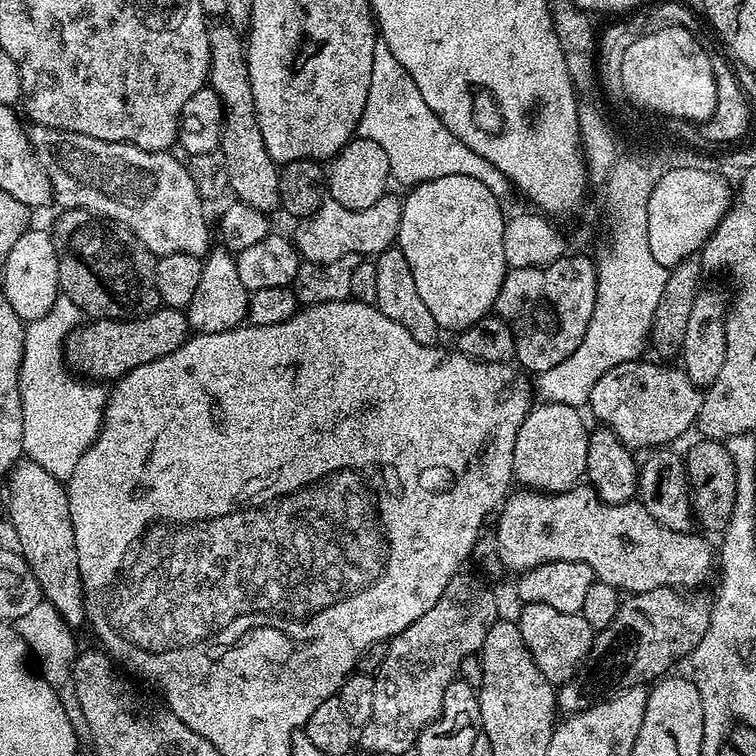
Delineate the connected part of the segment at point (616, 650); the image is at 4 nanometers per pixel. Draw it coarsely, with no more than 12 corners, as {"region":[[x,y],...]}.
{"region":[[638,592],[595,633],[564,714],[655,682],[691,657],[712,600]]}

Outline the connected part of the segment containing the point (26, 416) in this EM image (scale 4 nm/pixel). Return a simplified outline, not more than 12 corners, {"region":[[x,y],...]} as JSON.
{"region":[[80,308],[28,322],[24,456],[66,482],[96,440],[105,385],[64,359]]}

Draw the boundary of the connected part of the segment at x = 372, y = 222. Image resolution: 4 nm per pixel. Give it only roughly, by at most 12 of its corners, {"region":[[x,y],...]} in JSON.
{"region":[[331,198],[296,228],[310,264],[372,258],[396,244],[402,203]]}

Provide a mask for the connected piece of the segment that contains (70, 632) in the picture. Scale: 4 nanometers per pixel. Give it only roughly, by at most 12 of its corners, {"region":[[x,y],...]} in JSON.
{"region":[[47,602],[25,607],[15,630],[58,694],[77,745],[90,726],[72,681],[74,630]]}

